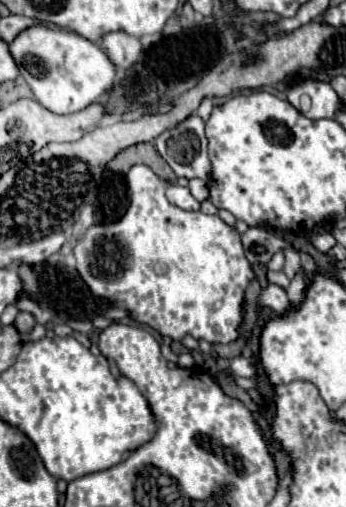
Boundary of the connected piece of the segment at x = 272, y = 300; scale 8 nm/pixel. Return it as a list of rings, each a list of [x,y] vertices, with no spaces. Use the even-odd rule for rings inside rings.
[[[268,284],[268,288],[266,288],[266,290],[260,294],[260,298],[258,298],[258,304],[272,308],[276,314],[282,314],[282,312],[288,310],[290,300],[288,300],[284,288],[280,288],[280,286],[276,286],[276,284]]]

